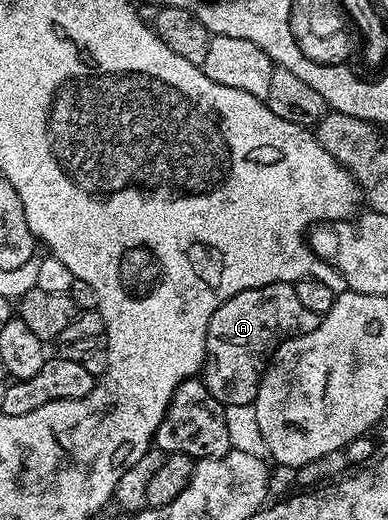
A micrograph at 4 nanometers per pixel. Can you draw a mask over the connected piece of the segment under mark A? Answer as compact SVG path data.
M270 284L233 294L209 318L207 358L201 369L203 384L225 406L254 404L263 373L279 345L292 336L317 330L321 317L297 299L294 284Z

